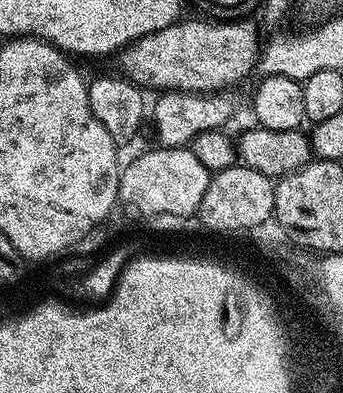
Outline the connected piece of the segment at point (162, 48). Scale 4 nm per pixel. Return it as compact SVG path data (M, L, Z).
M185 19L177 20L176 24L168 25L162 31L154 31L146 37L141 37L139 41L127 46L123 50L124 69L127 80L134 85L139 85L145 90L156 89L155 91L193 91L201 95L209 94L211 91L222 91L226 89L226 85L232 84L234 81L242 78L248 71L248 67L253 66L254 60L258 55L258 29L251 25L248 21L184 21Z

